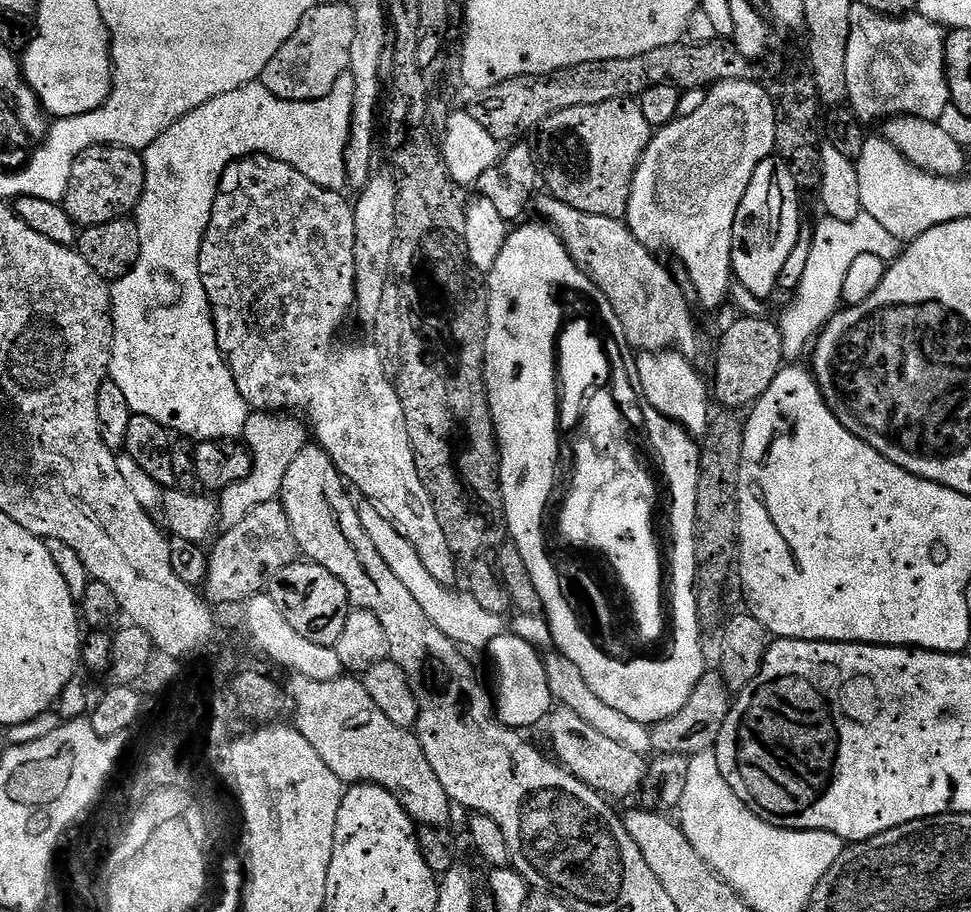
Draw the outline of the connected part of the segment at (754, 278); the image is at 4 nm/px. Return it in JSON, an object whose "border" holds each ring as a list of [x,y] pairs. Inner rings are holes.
{"border":[[[773,154],[763,160],[754,170],[754,178],[738,206],[738,214],[734,222],[734,238],[732,239],[732,271],[735,279],[740,280],[751,295],[767,301],[772,291],[780,287],[779,276],[782,274],[787,258],[794,252],[795,244],[799,242],[802,225],[800,225],[800,196],[802,190],[794,182],[794,174],[790,174],[788,164]]]}

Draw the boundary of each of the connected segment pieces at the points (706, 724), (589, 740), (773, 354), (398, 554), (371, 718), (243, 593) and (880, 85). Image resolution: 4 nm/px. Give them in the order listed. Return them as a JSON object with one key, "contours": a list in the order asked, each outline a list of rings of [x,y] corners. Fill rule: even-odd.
{"contours":[[[[716,670],[705,672],[704,679],[700,681],[700,685],[694,690],[694,694],[688,699],[686,706],[682,706],[682,710],[678,710],[678,714],[651,725],[653,749],[666,756],[678,754],[689,758],[703,752],[713,751],[733,703],[733,697],[724,684],[724,677],[721,673]]],[[[563,706],[553,707],[547,717],[547,724],[548,736],[552,739],[559,763],[581,782],[589,784],[595,792],[616,801],[624,800],[627,796],[634,795],[639,788],[645,787],[649,761],[638,754],[630,754],[626,746],[618,746],[618,742],[610,742],[610,738],[598,734],[598,730],[594,730],[590,722],[582,722],[582,718],[574,714],[574,710]]],[[[741,315],[738,320],[724,332],[724,337],[720,340],[720,349],[716,352],[716,384],[714,380],[714,400],[716,400],[728,410],[747,409],[770,390],[770,382],[778,378],[781,368],[785,367],[786,357],[782,346],[782,334],[780,333],[779,323],[771,319],[762,317],[748,317]]],[[[364,502],[359,505],[359,509],[362,524],[366,526],[366,534],[370,534],[370,542],[374,542],[378,554],[382,554],[382,562],[386,562],[386,566],[390,566],[390,570],[394,570],[398,582],[402,582],[402,586],[406,586],[406,590],[410,590],[410,594],[417,600],[418,606],[422,606],[422,610],[430,618],[430,622],[434,622],[434,626],[438,626],[438,630],[442,630],[442,634],[446,634],[446,638],[450,638],[455,644],[459,644],[465,649],[487,649],[496,638],[505,635],[505,617],[490,614],[490,610],[485,610],[471,594],[459,596],[458,593],[452,592],[456,590],[449,585],[440,584],[438,578],[434,578],[434,574],[430,574],[430,570],[426,570],[426,566],[422,566],[422,558],[418,558],[418,550],[414,550],[414,546],[410,542],[406,542],[406,538],[402,538],[402,534],[398,534],[398,530],[392,525],[391,520],[380,511],[377,505]]],[[[293,675],[292,681],[286,684],[286,692],[290,697],[291,707],[296,708],[296,720],[294,727],[318,750],[318,758],[334,770],[334,774],[345,785],[353,784],[377,784],[379,788],[385,788],[403,808],[407,808],[412,815],[412,819],[420,826],[444,826],[452,816],[454,805],[451,798],[442,790],[442,782],[438,782],[438,777],[430,767],[430,762],[426,762],[426,754],[420,745],[420,737],[415,731],[394,726],[382,710],[378,710],[378,705],[374,698],[370,698],[370,690],[366,690],[363,679],[348,680],[341,678],[330,682],[314,682],[314,678]]],[[[279,499],[258,506],[249,516],[242,518],[238,526],[227,529],[223,534],[225,536],[220,541],[217,539],[211,545],[208,579],[202,588],[209,605],[243,605],[252,597],[261,595],[271,585],[272,577],[278,574],[278,570],[297,563],[298,547],[294,530]]],[[[857,7],[852,14],[852,33],[846,46],[847,103],[857,120],[883,121],[893,116],[917,116],[923,120],[939,121],[950,103],[948,72],[944,69],[944,38],[941,25],[919,14],[884,16],[872,8]]]]}

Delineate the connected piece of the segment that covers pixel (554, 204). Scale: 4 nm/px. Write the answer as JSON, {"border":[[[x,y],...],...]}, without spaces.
{"border":[[[551,194],[542,196],[535,201],[534,208],[537,208],[545,216],[541,217],[555,228],[560,239],[568,247],[568,252],[576,259],[577,264],[603,290],[614,314],[618,314],[618,322],[622,322],[625,341],[629,340],[640,352],[688,350],[684,348],[695,346],[696,320],[692,317],[692,308],[688,305],[683,290],[680,289],[675,278],[656,261],[659,260],[657,255],[646,246],[642,246],[642,242],[638,242],[638,238],[634,238],[634,234],[629,230],[624,220],[598,218],[598,214],[582,214],[582,210],[574,210],[574,206],[566,206]]]}

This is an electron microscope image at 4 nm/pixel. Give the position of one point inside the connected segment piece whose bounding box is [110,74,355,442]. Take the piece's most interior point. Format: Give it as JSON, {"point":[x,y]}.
{"point":[165,358]}

